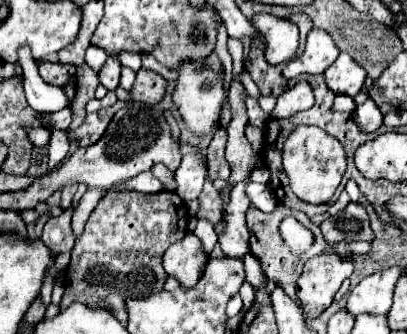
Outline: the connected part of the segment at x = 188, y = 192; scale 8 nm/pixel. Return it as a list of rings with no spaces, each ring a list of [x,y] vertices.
[[[188,154],[182,158],[182,164],[176,170],[176,182],[178,182],[178,196],[184,202],[196,200],[202,192],[204,180],[206,180],[206,158],[198,154]]]

